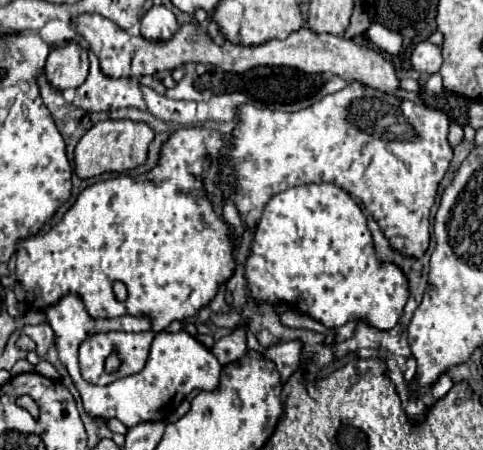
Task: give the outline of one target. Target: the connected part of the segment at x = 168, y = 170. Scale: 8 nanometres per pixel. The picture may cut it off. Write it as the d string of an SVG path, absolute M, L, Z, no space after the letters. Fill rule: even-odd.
M180 128L162 146L158 164L146 174L146 178L120 176L104 182L96 182L80 192L76 202L64 218L48 232L40 236L28 236L16 244L16 276L26 290L26 304L32 310L46 310L60 296L72 292L82 298L90 318L116 318L124 314L148 314L152 318L152 330L142 333L123 331L98 332L84 340L79 347L78 359L82 378L90 384L110 384L118 378L140 372L146 364L152 341L158 332L166 330L174 320L188 320L208 306L218 288L226 284L234 270L236 236L230 232L230 224L212 208L210 194L206 192L202 170L220 156L222 134L210 128ZM124 282L128 288L126 302L116 302L112 284ZM110 350L118 350L122 366L118 372L108 374L104 360Z

